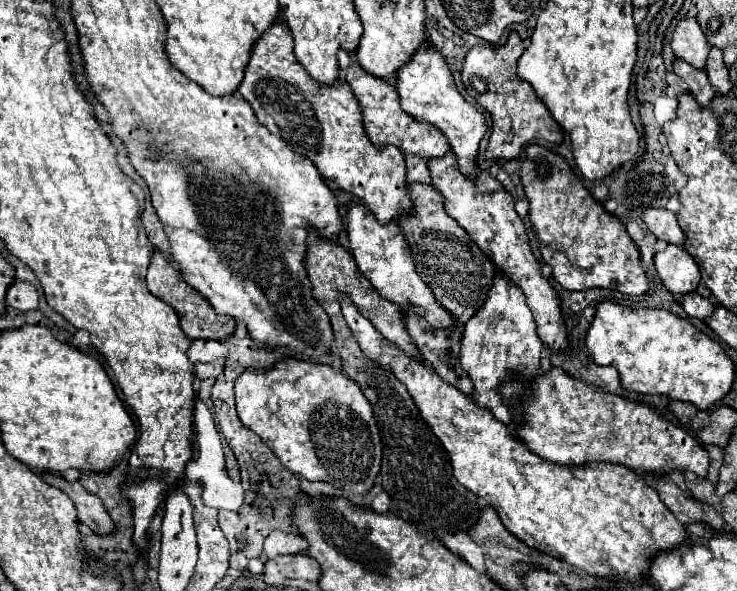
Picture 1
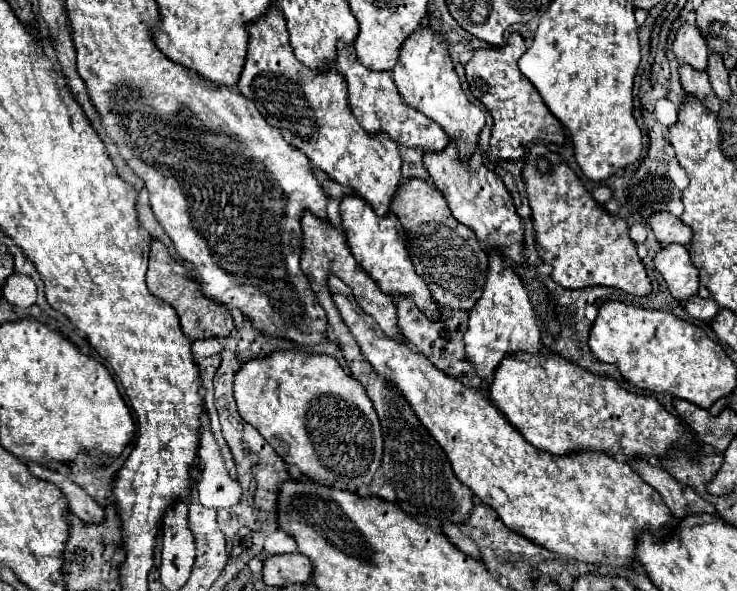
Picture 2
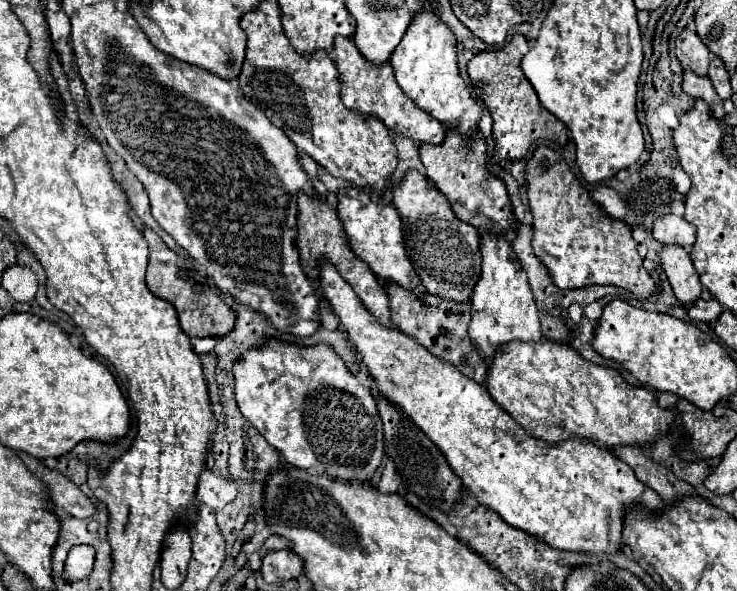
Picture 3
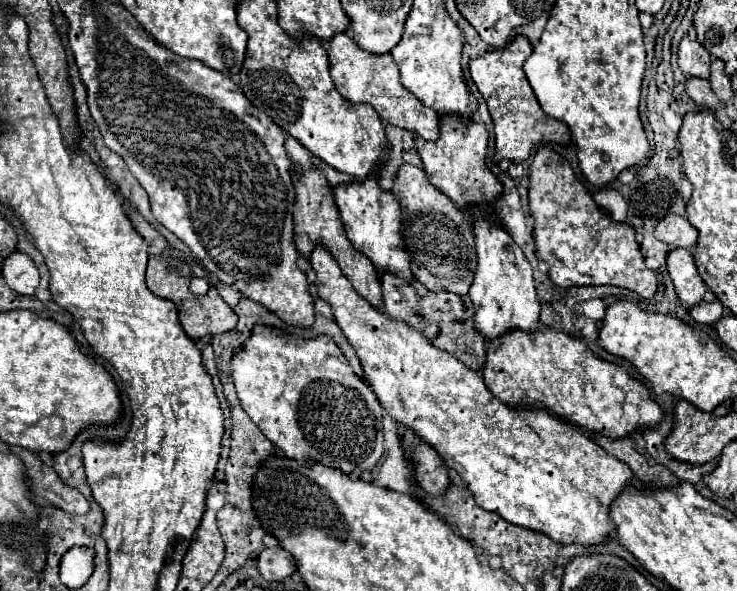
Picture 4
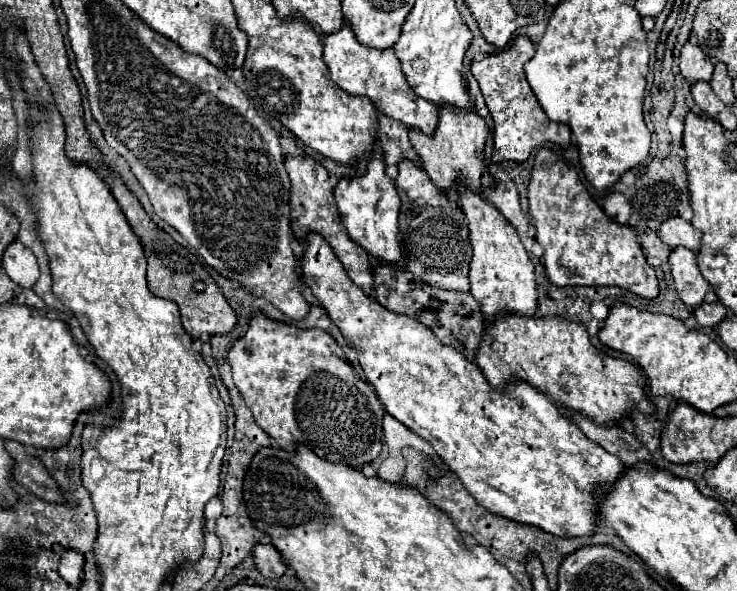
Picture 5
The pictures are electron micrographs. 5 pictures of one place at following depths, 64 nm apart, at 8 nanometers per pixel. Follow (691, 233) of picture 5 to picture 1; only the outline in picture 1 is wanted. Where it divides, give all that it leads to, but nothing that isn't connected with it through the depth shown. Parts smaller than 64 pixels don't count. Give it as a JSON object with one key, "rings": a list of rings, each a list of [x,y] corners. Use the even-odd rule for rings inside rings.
{"rings":[[[648,208],[648,212],[642,214],[642,220],[658,240],[664,240],[668,244],[684,244],[684,230],[678,226],[676,214],[668,212],[666,208]]]}

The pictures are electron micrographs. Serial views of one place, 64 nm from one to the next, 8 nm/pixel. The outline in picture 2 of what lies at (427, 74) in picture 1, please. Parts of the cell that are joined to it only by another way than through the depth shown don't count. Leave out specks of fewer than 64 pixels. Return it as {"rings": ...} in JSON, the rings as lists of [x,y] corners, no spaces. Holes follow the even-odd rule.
{"rings":[[[422,26],[412,38],[408,38],[400,50],[400,62],[392,70],[392,80],[404,100],[404,104],[416,108],[448,134],[456,142],[458,156],[462,162],[468,162],[470,156],[478,150],[478,136],[484,128],[484,112],[470,104],[462,92],[458,74],[454,72],[452,58],[448,54],[448,44],[442,36],[436,36],[428,26]]]}

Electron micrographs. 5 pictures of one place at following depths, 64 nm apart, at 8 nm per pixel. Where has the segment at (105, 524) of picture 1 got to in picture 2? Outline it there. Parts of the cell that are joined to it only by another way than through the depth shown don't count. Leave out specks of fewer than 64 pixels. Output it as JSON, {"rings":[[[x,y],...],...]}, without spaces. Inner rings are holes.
{"rings":[[[32,462],[28,464],[28,468],[40,480],[56,484],[64,492],[64,496],[68,498],[70,512],[74,516],[78,516],[84,524],[102,524],[104,522],[104,508],[92,496],[88,496],[88,492],[84,492],[84,488],[74,484],[74,480],[62,476],[60,472],[54,472],[46,466],[38,466],[38,464],[32,464]]]}

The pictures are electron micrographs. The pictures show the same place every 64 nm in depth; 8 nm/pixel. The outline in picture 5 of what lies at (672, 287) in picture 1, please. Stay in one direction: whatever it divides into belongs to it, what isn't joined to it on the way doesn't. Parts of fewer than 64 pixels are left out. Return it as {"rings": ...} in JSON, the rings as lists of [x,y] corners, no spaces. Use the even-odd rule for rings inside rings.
{"rings":[[[676,248],[668,256],[668,262],[680,300],[692,308],[700,306],[704,302],[706,292],[710,290],[710,284],[698,270],[696,254],[688,248]]]}

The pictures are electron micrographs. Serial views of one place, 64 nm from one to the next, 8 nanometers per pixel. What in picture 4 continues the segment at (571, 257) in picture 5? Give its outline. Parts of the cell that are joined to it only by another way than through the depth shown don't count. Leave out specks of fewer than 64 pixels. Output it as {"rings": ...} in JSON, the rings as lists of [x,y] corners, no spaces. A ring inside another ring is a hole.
{"rings":[[[548,146],[538,148],[528,170],[528,178],[528,202],[534,218],[536,254],[550,266],[548,276],[556,286],[572,288],[612,284],[628,288],[648,300],[656,294],[656,274],[644,264],[640,246],[634,238],[634,228],[614,222],[608,214],[604,214],[560,154]]]}

